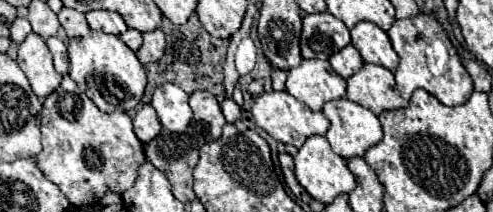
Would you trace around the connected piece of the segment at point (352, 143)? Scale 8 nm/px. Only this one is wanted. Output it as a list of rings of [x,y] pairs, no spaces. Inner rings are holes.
[[[347,98],[325,102],[323,114],[331,122],[325,138],[333,152],[345,160],[363,156],[369,146],[375,146],[383,138],[377,116]]]

